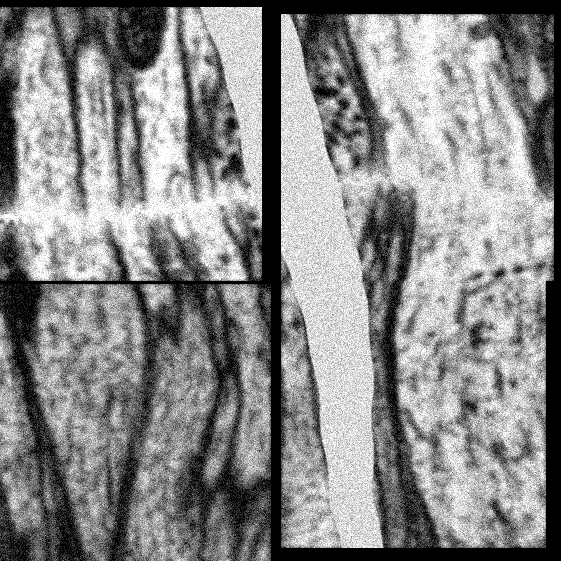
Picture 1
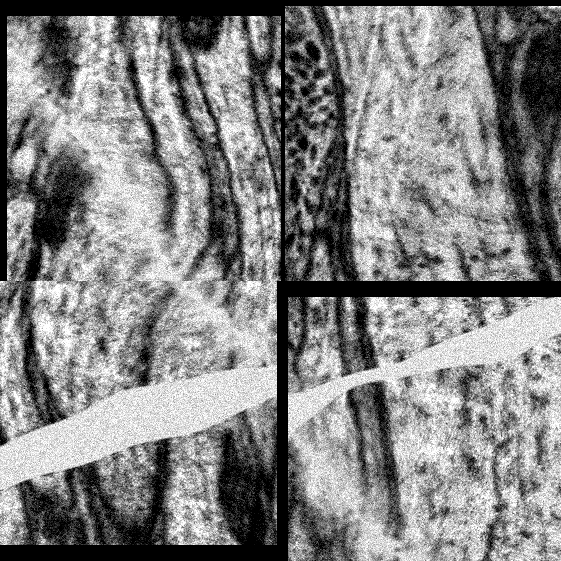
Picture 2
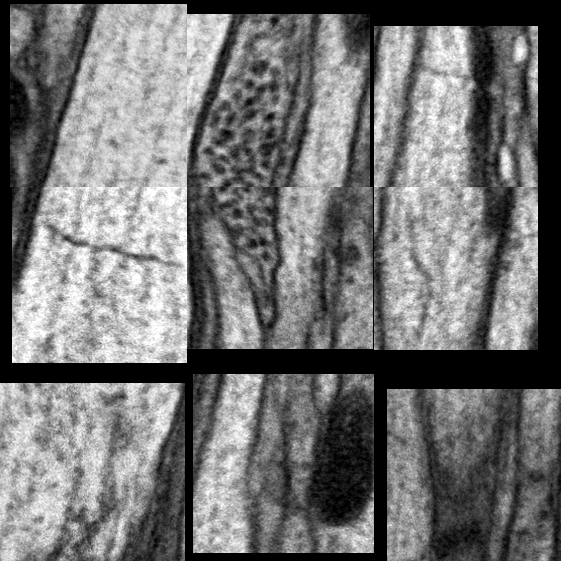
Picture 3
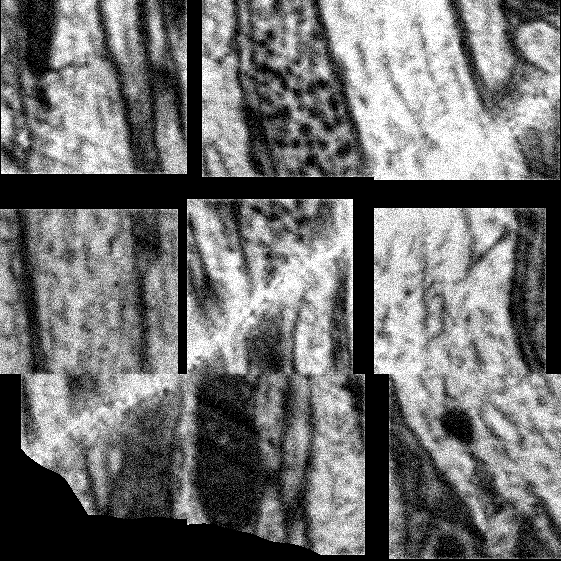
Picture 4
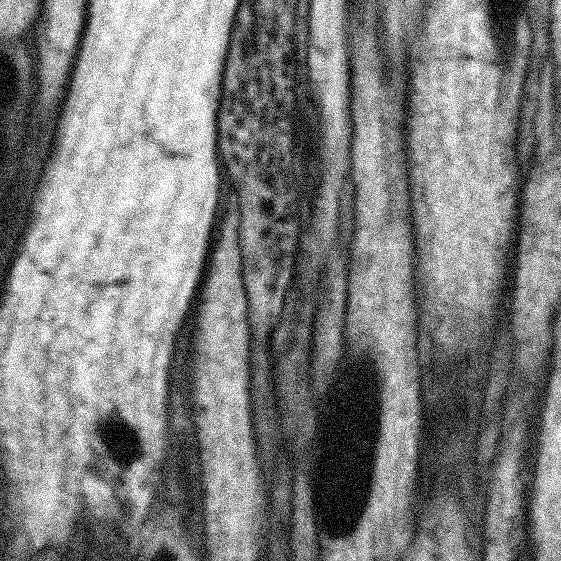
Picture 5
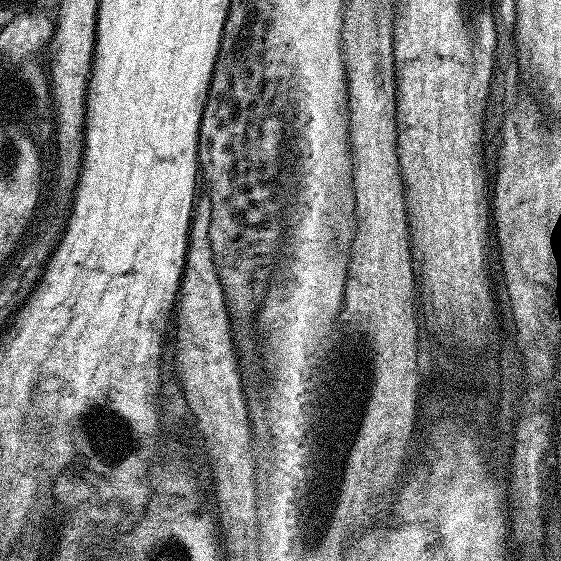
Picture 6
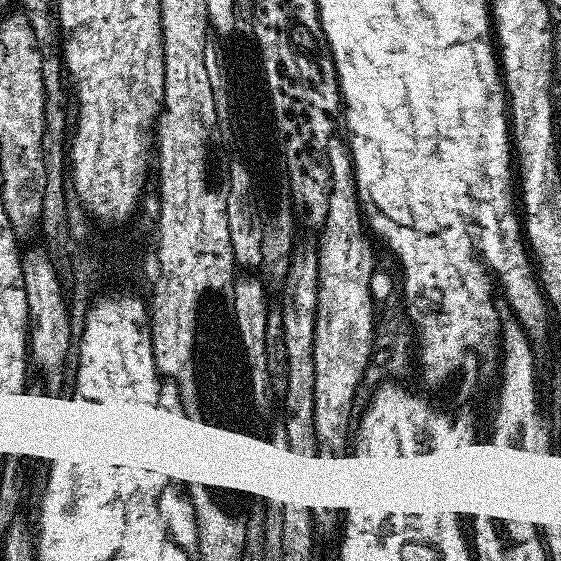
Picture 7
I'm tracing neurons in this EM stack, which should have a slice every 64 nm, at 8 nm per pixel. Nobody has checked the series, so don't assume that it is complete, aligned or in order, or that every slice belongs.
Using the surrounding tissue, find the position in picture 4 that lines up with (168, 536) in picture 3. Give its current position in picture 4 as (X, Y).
(418, 521)

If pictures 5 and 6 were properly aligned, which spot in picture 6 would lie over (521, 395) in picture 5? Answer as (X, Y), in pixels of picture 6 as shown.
(538, 419)

